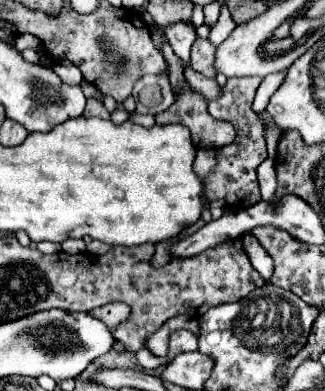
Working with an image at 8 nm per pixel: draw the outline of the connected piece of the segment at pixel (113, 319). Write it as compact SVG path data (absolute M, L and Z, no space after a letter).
M111 302L107 306L101 306L101 308L95 308L89 312L91 316L103 320L107 324L107 328L113 332L117 326L121 326L123 322L127 322L131 316L131 310L127 304L121 304L121 302Z

